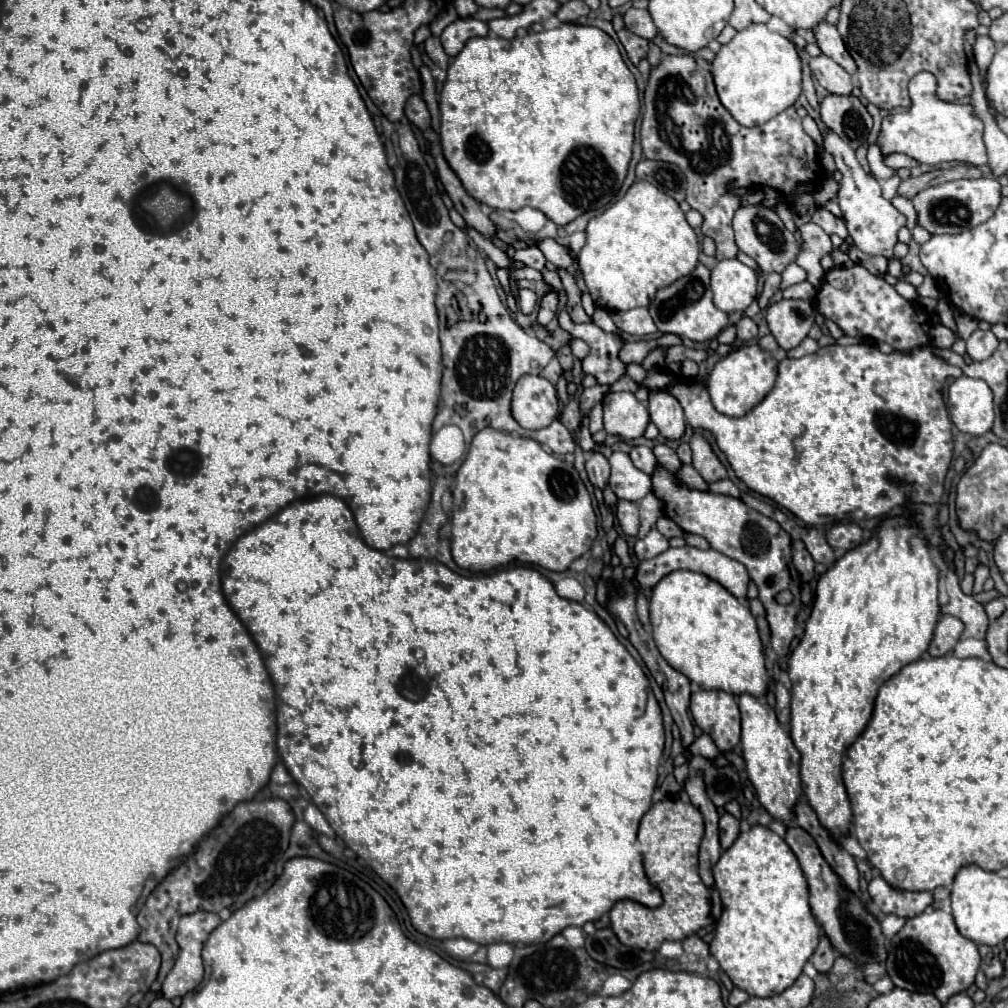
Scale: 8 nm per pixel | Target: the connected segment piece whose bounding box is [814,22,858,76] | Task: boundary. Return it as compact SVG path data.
M820 22L820 26L814 30L814 34L816 34L816 40L818 40L820 50L826 56L830 56L832 60L836 60L848 74L854 76L856 70L858 70L856 68L856 62L854 62L854 58L850 58L850 54L846 50L846 46L842 42L842 36L838 34L836 26L832 26L828 22Z

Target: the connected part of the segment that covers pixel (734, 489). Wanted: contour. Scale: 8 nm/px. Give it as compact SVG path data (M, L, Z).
M724 478L724 480L718 480L718 482L712 482L710 486L708 486L708 490L710 492L718 492L718 494L728 494L728 496L740 496L740 490L738 490L738 486L732 482L732 480L728 480L728 478Z

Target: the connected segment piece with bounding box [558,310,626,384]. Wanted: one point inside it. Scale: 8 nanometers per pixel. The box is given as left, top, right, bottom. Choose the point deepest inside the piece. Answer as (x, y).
(603, 362)

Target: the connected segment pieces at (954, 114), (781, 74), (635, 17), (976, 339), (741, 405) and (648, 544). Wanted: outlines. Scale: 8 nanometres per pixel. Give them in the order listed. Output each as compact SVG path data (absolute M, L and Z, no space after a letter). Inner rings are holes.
M918 72L908 88L910 88L910 112L888 114L882 120L882 130L878 136L878 144L882 154L902 152L916 158L922 164L940 164L940 162L966 162L972 166L984 166L986 148L982 142L984 124L974 114L972 104L956 104L938 98L936 94L936 78L930 72Z
M766 24L736 30L734 38L716 54L712 76L720 102L742 126L758 126L772 120L790 108L802 92L802 62L796 46L786 36L770 32Z
M630 8L624 14L624 22L626 22L626 28L630 28L634 34L638 34L638 36L642 36L646 40L652 40L658 34L658 28L654 26L652 16L650 16L648 10Z
M976 330L972 336L966 340L968 346L968 356L972 360L986 360L990 354L998 348L998 338L994 336L992 330Z
M758 344L744 346L728 354L714 366L710 380L708 380L708 394L712 398L714 408L720 414L740 418L748 410L752 410L774 388L776 374L778 374L778 362L768 350L762 350Z
M652 528L652 530L646 534L646 538L642 538L642 540L636 542L634 552L636 552L636 556L638 556L640 560L648 560L648 558L654 558L654 556L666 552L668 548L670 548L670 546L668 546L668 540L666 540L656 528Z

